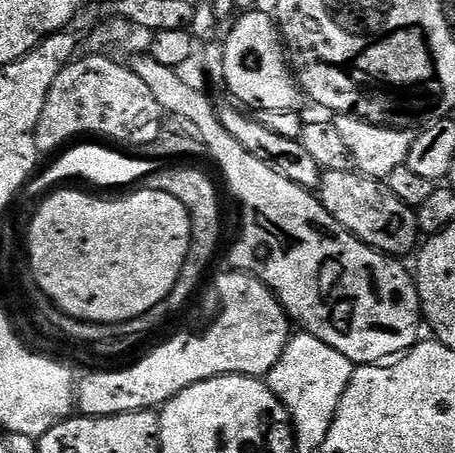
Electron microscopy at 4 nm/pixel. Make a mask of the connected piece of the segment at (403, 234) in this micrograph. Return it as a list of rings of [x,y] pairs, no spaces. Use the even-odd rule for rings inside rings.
[[[354,169],[345,172],[329,170],[322,175],[317,197],[333,220],[340,222],[350,234],[381,254],[404,256],[420,245],[421,235],[415,210],[401,204],[401,200],[397,200],[397,196],[393,196],[391,189],[382,181],[366,178]]]

